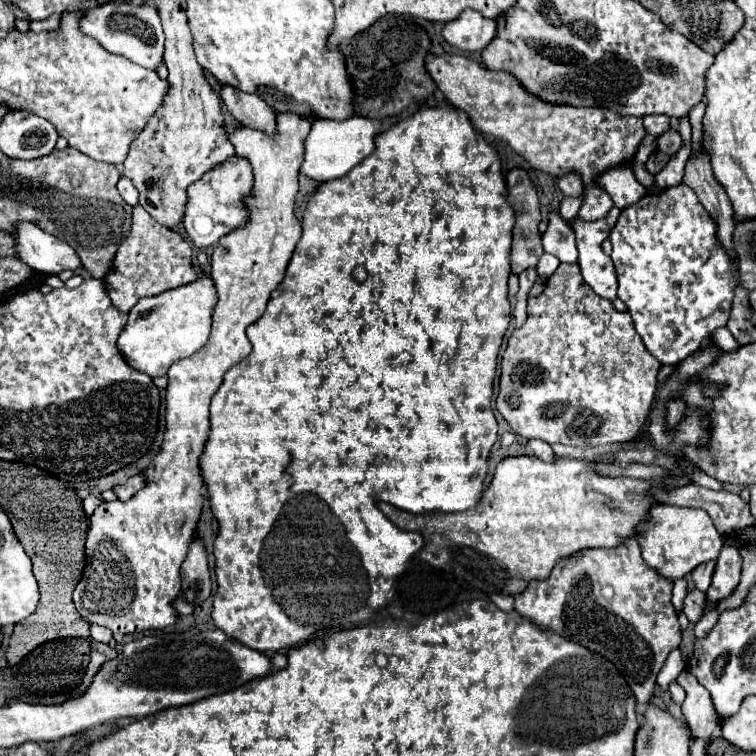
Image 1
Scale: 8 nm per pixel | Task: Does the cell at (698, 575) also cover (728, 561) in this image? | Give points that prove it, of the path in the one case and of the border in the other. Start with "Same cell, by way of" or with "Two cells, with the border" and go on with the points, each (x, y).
Two cells, with the border (706, 592), (707, 589), (711, 586), (711, 579), (713, 578), (713, 573), (715, 573), (716, 571), (716, 560)

